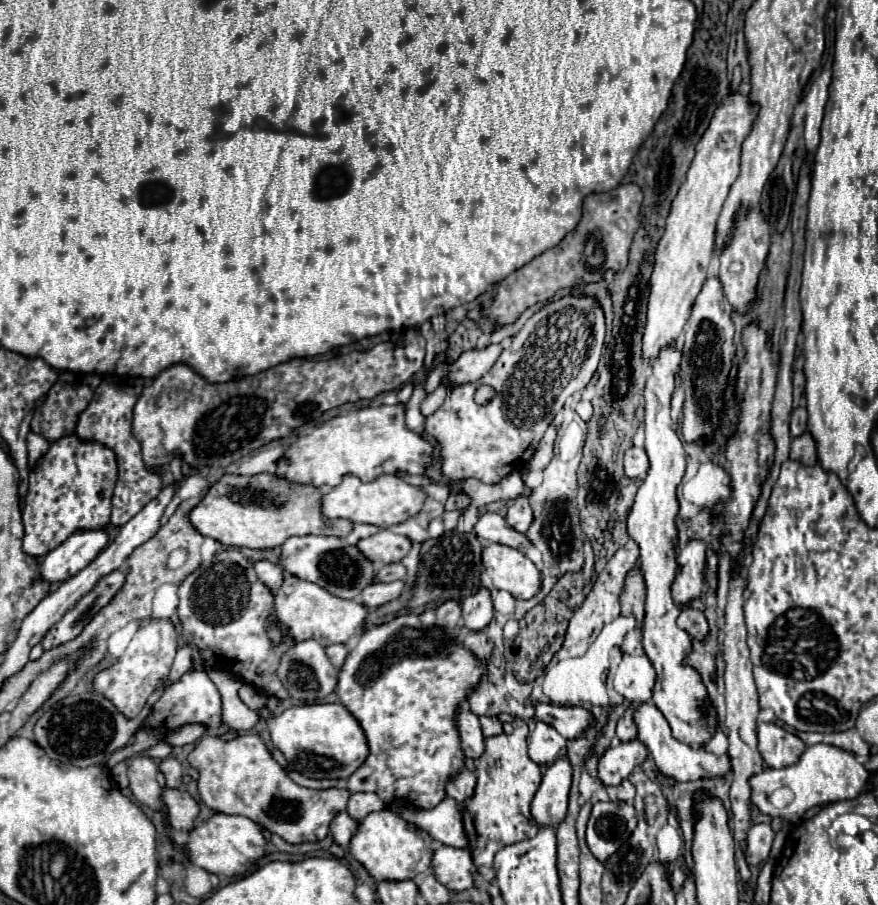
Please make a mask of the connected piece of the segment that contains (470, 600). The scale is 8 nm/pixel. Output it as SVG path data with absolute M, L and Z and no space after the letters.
M480 589L480 593L466 597L462 601L462 625L476 633L482 631L490 621L492 621L494 609L492 609L492 601L490 601L490 593L488 589Z

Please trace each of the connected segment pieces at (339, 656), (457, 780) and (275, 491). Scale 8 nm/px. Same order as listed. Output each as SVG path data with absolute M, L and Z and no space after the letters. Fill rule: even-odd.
M328 645L328 647L326 647L326 655L330 657L332 665L334 665L336 669L340 669L342 663L344 663L344 659L346 659L346 655L348 655L348 649L346 649L344 645Z
M464 769L458 775L450 777L450 781L446 785L446 795L460 803L460 801L464 801L464 799L468 799L472 795L474 785L476 785L476 775L472 771Z
M272 473L252 477L222 475L188 513L190 525L204 537L212 537L226 547L272 549L292 535L334 535L346 537L352 523L346 519L328 519L320 513L320 491L310 485L296 485Z

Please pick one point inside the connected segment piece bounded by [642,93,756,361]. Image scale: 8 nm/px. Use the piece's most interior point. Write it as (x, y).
(681, 261)

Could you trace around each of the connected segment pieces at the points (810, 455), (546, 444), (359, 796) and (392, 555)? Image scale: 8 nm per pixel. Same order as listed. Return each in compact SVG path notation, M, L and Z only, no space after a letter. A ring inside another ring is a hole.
M806 431L800 437L796 437L792 441L792 449L790 449L790 459L800 461L802 465L814 465L818 461L816 455L816 441L814 437Z
M548 427L548 431L544 433L544 437L540 439L540 445L538 445L538 449L536 449L536 453L534 453L534 457L526 463L526 471L528 473L532 473L532 471L542 471L546 465L548 465L548 461L552 459L552 447L554 447L554 437L556 437L556 427Z
M352 793L348 801L348 815L356 821L362 821L368 813L384 809L384 801L376 793Z
M382 529L376 535L360 539L356 547L372 563L388 565L394 561L402 561L408 555L410 541L408 541L408 537L392 533L390 529Z

